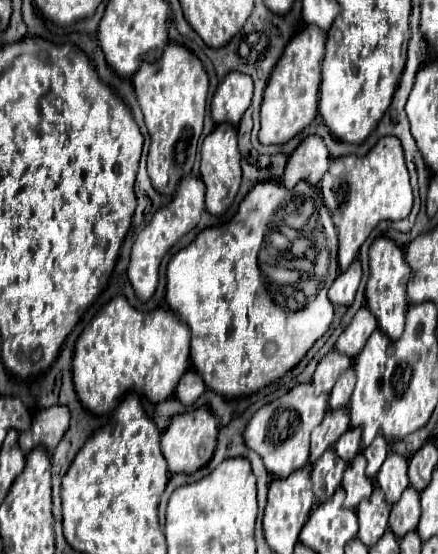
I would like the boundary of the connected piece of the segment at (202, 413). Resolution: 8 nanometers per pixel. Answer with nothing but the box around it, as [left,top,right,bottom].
[161,405,219,473]

